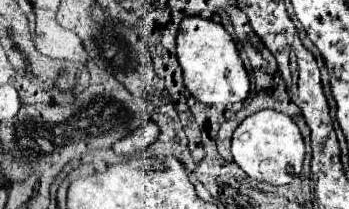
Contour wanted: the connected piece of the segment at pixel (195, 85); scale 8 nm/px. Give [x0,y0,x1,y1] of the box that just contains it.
[177,17,249,105]

